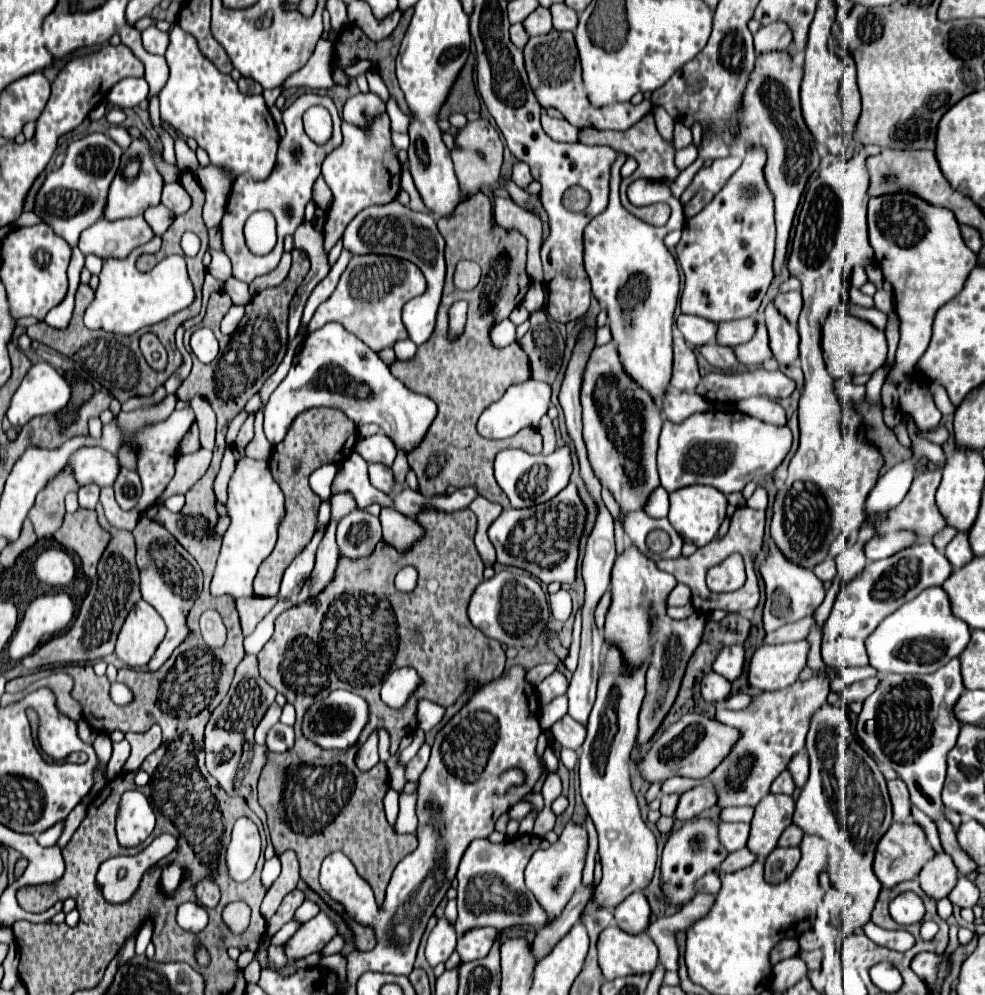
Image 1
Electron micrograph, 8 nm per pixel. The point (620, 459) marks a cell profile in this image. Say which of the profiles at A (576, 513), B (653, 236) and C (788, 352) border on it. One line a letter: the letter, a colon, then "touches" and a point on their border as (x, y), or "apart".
A: apart
B: touches (630, 375)
C: apart

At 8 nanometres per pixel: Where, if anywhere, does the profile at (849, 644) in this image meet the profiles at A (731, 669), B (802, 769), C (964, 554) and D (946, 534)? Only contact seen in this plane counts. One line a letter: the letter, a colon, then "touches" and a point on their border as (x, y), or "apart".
A: apart
B: apart
C: touches (948, 561)
D: touches (935, 547)

